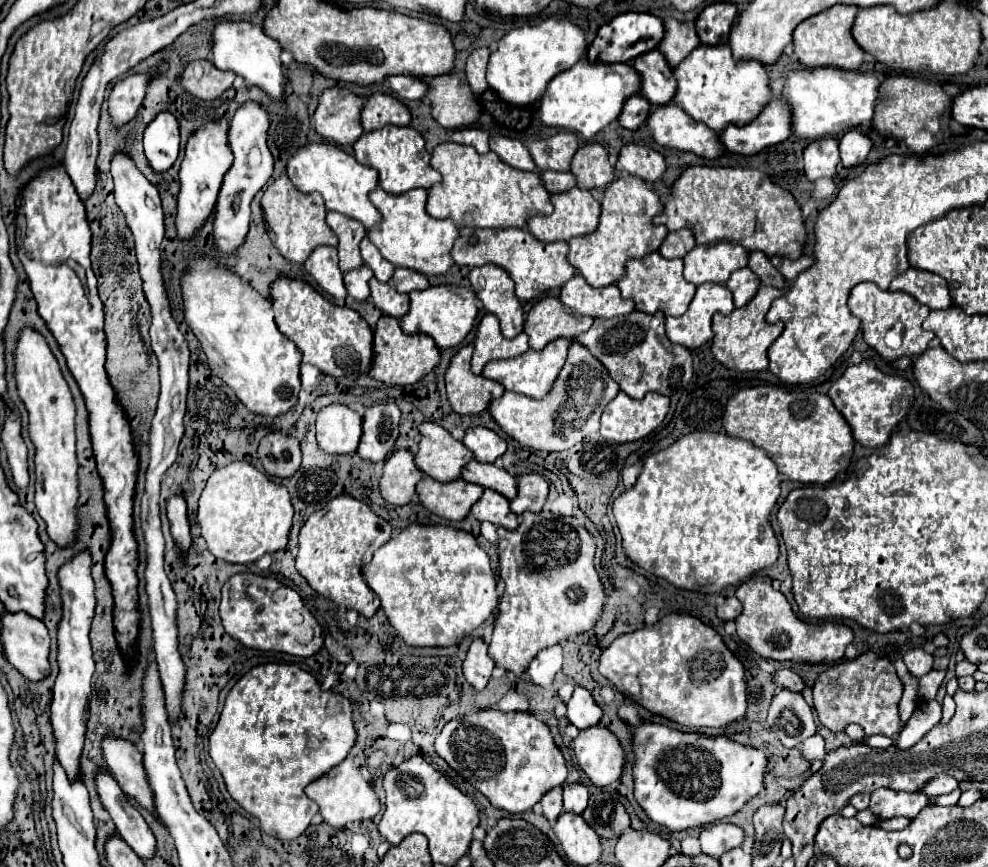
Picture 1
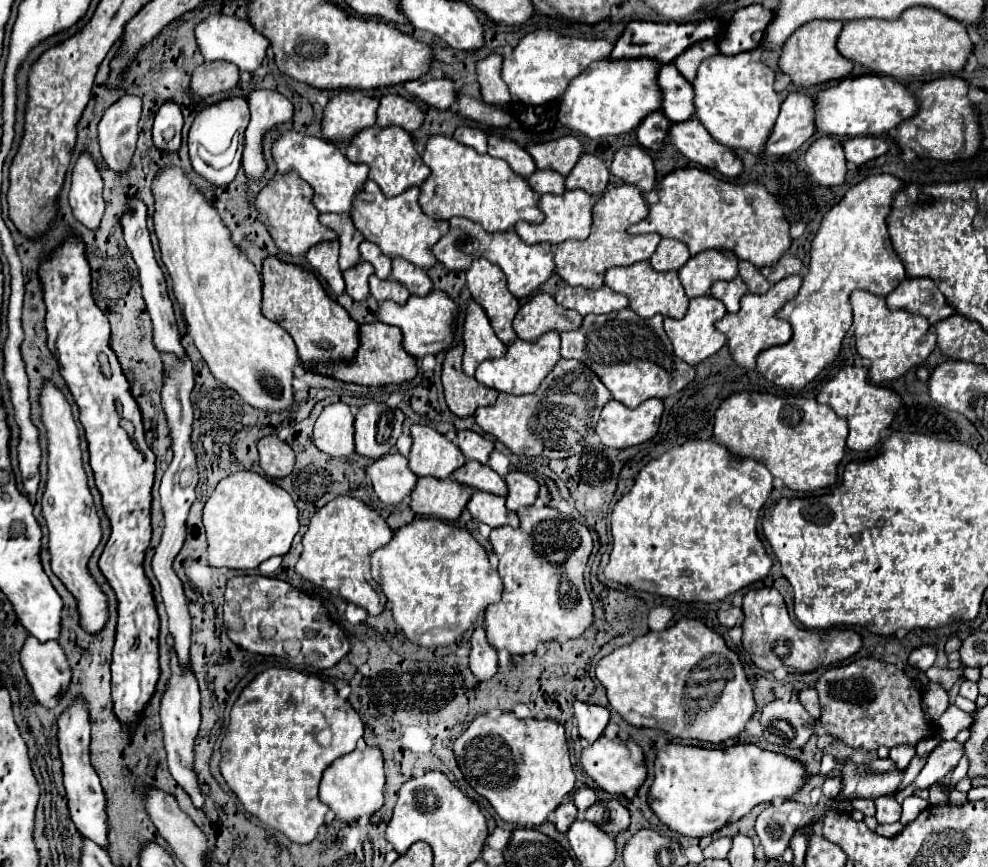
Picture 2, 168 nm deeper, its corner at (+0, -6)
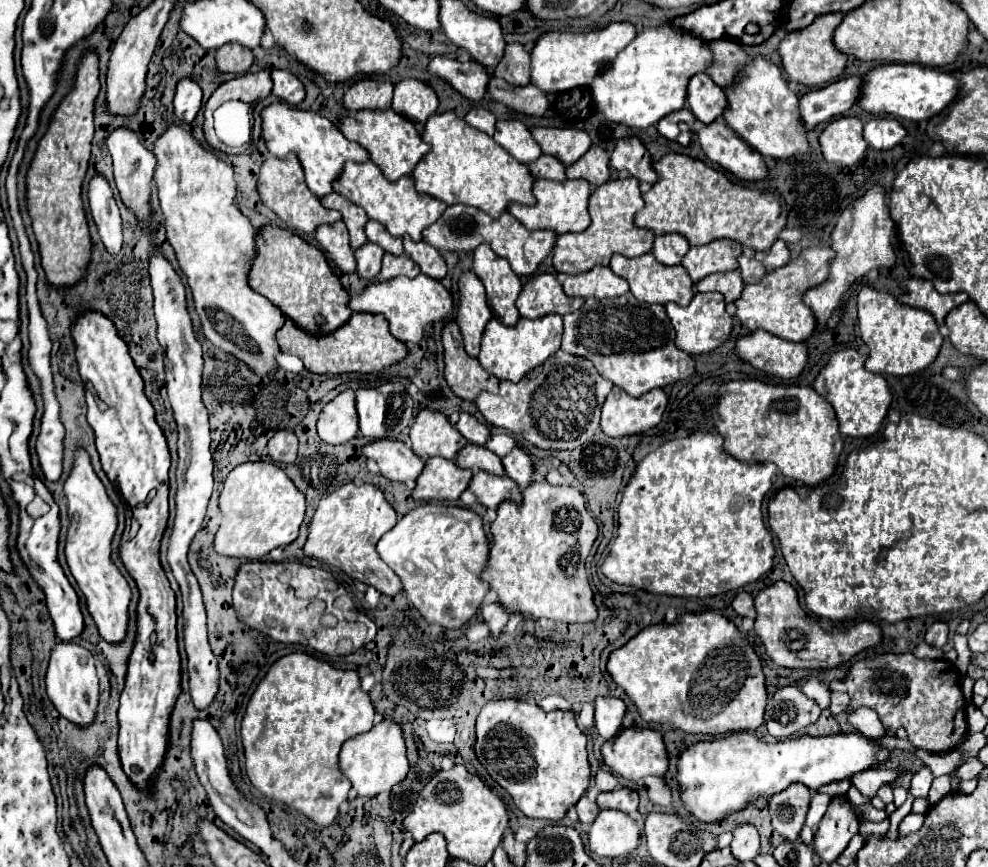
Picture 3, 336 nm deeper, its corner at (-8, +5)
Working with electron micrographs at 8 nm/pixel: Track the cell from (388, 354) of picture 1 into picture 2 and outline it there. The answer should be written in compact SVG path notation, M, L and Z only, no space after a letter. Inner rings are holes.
M369 322L359 326L359 348L353 360L349 360L349 364L313 364L311 370L315 374L323 374L343 382L353 382L363 386L383 386L383 384L401 384L405 380L415 378L417 364L415 358L403 350L399 328L383 322Z

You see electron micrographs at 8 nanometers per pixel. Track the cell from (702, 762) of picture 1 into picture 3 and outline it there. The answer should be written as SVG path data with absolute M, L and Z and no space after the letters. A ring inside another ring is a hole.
M731 733L713 741L697 741L679 753L677 781L685 809L703 823L715 823L741 811L759 797L771 797L791 783L803 783L811 791L821 785L847 779L887 759L887 749L873 745L859 733L839 733L827 737L795 737L765 743L751 733Z

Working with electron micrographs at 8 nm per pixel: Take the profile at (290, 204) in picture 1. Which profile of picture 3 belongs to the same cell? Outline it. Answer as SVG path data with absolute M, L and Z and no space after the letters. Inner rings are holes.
M291 153L285 159L277 159L277 157L269 157L263 165L261 165L261 173L259 173L259 181L257 181L257 191L261 195L261 201L279 215L279 219L293 231L303 231L303 233L315 233L317 227L321 225L331 225L335 221L341 219L341 213L337 211L329 211L321 205L321 201L309 191L307 183L305 183L305 175L303 175L303 167L299 163L299 159Z

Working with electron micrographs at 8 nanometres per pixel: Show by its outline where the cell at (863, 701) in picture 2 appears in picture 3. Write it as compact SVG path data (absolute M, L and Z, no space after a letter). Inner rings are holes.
M911 653L867 655L849 667L841 681L851 699L847 713L859 707L873 709L887 733L905 729L917 749L945 753L957 747L967 733L965 701L957 681L957 669L945 659L917 659Z

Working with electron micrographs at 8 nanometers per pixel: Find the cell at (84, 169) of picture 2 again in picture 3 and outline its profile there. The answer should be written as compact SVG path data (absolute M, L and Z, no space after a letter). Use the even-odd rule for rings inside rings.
M95 173L93 179L89 181L89 209L93 215L93 221L99 229L101 241L107 247L109 253L119 253L121 249L121 217L119 217L119 209L113 197L113 189L109 185L109 181L105 179L105 175Z

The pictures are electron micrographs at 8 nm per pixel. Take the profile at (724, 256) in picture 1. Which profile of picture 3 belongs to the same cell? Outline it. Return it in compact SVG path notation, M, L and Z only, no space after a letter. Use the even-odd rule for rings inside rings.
M717 239L701 247L691 247L689 253L683 257L681 265L685 265L693 283L697 283L711 273L737 269L739 255L741 255L741 245L737 241Z

